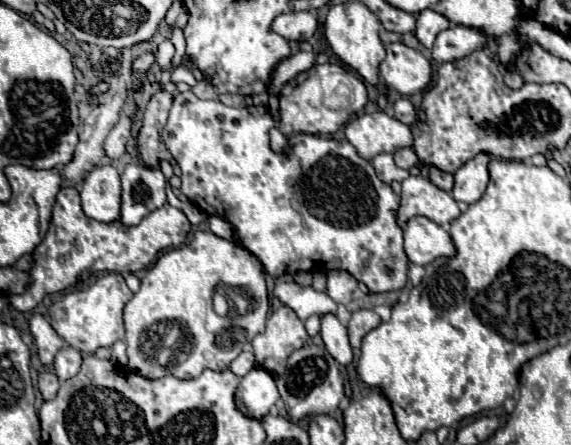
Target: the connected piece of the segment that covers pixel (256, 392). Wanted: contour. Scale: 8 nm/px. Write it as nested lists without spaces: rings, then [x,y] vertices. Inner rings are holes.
[[[261,367],[251,369],[239,385],[239,397],[249,411],[249,417],[263,419],[279,399],[279,391],[271,373]]]

